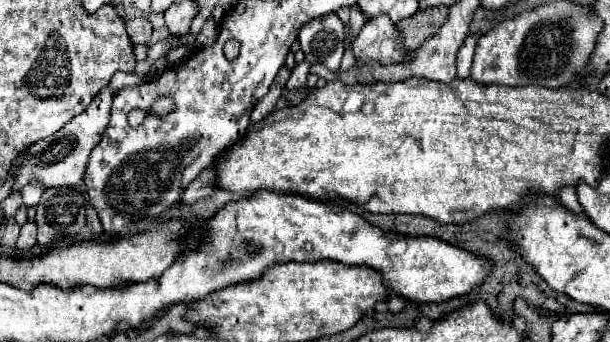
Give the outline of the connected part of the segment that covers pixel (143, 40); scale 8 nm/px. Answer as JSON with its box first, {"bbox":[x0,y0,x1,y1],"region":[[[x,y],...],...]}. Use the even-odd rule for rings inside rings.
{"bbox":[127,18,151,44],"region":[[[133,18],[127,22],[127,34],[133,44],[149,44],[151,38],[151,22],[147,18]]]}

